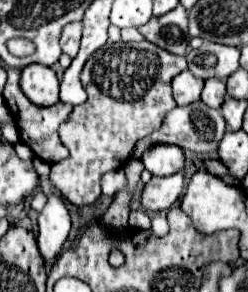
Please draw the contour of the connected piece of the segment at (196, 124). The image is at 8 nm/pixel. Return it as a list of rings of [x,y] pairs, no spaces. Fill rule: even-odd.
[[[199,100],[199,102],[193,102],[191,106],[183,106],[183,108],[177,106],[175,110],[171,110],[171,114],[167,114],[167,118],[165,118],[163,128],[157,130],[155,134],[143,138],[135,146],[133,156],[139,158],[145,152],[145,148],[155,146],[155,144],[175,144],[175,146],[181,146],[183,150],[191,150],[195,154],[213,154],[213,152],[217,152],[217,146],[219,146],[223,134],[225,134],[225,120],[223,120],[221,112],[207,108]]]

